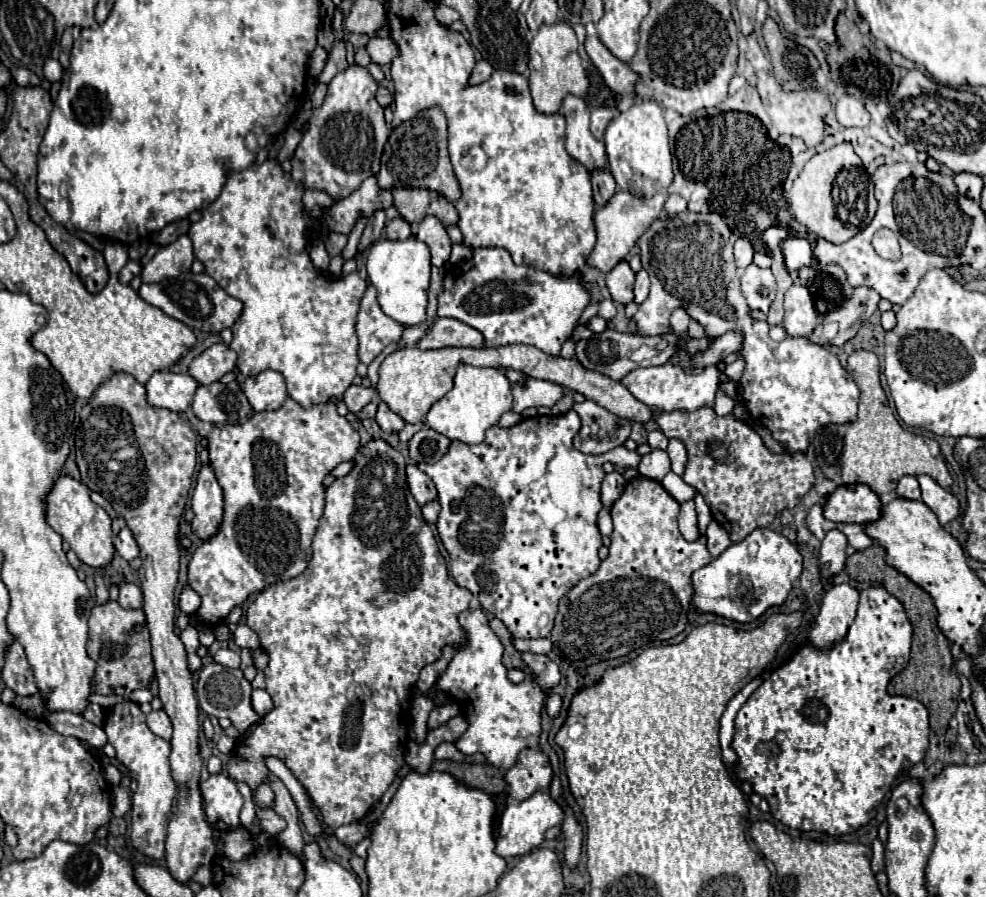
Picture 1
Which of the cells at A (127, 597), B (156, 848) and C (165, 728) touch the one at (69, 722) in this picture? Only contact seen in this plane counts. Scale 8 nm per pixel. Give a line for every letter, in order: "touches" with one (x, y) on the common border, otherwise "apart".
A: apart
B: touches (105, 733)
C: apart

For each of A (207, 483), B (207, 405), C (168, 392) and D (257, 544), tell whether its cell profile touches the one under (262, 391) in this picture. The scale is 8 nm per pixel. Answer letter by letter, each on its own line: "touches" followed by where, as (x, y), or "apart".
A: apart
B: touches (247, 399)
C: apart
D: touches (270, 410)

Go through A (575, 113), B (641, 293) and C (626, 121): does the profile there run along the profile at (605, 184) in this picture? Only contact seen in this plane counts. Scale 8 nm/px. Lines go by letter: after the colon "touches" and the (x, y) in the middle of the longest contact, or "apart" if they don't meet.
A: touches (598, 170)
B: apart
C: touches (613, 178)

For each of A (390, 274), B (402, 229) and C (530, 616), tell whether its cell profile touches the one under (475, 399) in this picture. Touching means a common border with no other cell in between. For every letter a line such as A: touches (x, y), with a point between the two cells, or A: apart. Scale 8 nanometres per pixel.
A: apart
B: apart
C: touches (475, 443)

